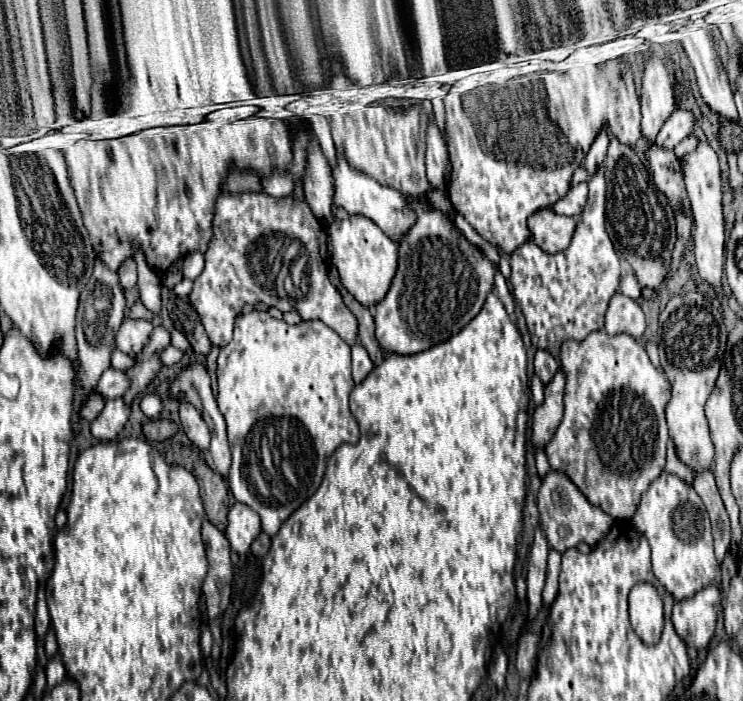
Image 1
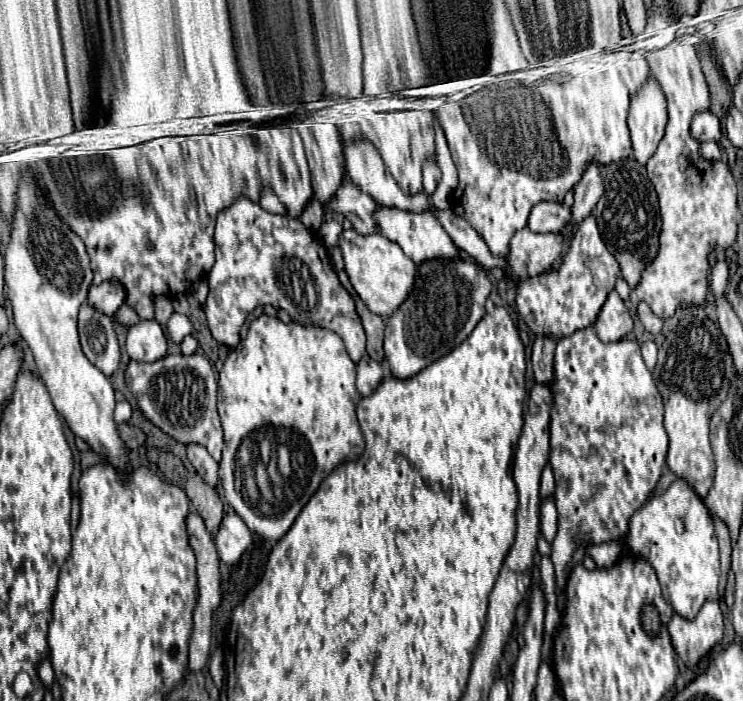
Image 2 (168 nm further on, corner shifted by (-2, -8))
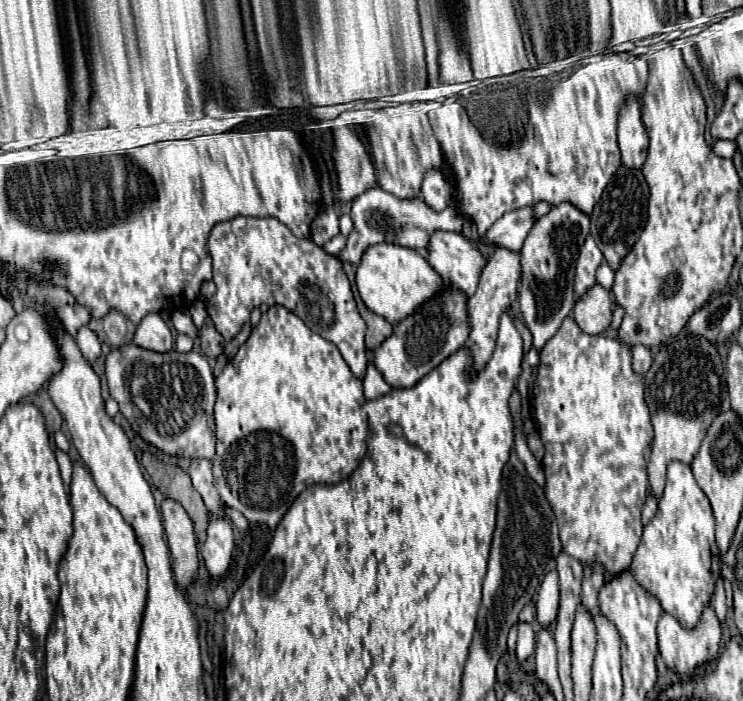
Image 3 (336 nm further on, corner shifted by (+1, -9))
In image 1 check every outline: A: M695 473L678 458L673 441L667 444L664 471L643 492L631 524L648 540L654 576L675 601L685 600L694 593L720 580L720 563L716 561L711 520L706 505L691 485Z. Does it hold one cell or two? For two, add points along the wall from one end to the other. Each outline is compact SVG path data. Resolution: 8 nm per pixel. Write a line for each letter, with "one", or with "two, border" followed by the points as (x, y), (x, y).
A: two, border (664, 471), (675, 473), (690, 484)

